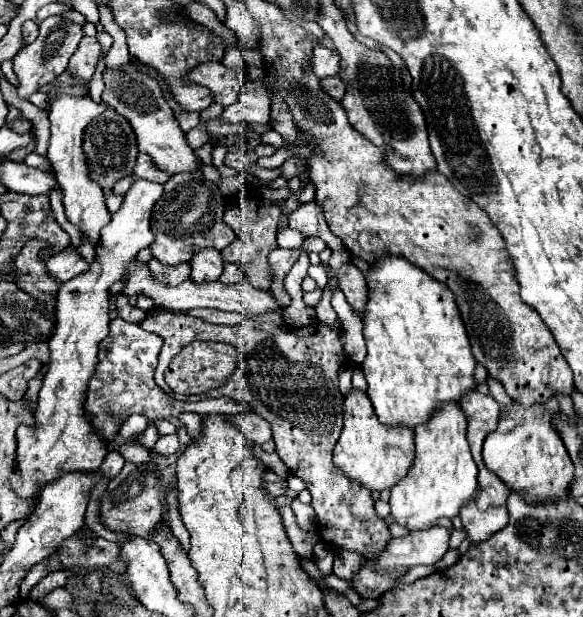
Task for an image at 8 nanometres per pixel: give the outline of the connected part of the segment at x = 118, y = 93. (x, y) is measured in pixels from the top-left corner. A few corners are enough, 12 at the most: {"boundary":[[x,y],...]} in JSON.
{"boundary":[[104,68],[102,100],[170,176],[200,168],[154,78]]}

